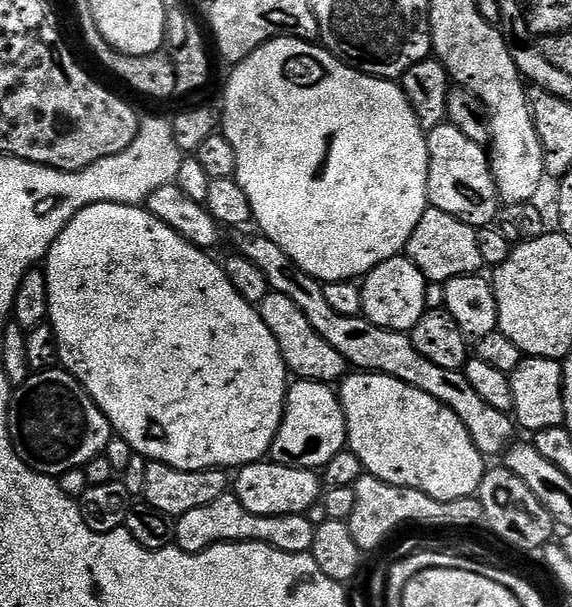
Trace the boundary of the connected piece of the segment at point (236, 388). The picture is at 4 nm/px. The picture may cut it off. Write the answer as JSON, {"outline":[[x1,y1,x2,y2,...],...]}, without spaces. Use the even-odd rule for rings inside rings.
{"outline":[[104,200,79,210,75,218,71,218,71,222,67,222,65,229,57,235,43,261,49,299,47,324,57,340,60,367,81,383,95,406,99,406,101,413,109,419,114,433,124,439,138,457,146,461,158,460,179,470,236,470,244,468,246,464,264,461,281,425,285,413,285,394,291,380,291,373,279,350,279,342,275,342,271,330,267,330,256,307,236,292,228,281,224,267,220,263,216,264,209,256,212,255,208,251,196,248,194,244,189,244,182,236,175,234,175,230,163,226,163,222,152,216,148,208]]}

